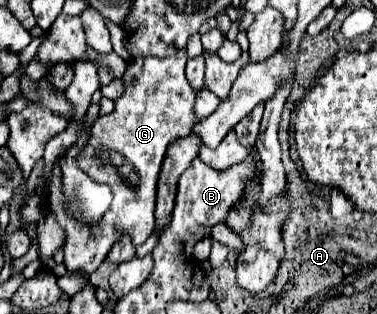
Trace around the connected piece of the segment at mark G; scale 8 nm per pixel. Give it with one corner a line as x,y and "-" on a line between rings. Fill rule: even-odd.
186,50
176,52
168,58
136,58
124,72
126,92
116,100
116,110
108,116
100,116
92,124
92,140
88,148
80,154
80,166
86,170
96,182
108,184
112,188
114,200
112,208
104,214
104,220
92,228
84,226
76,218
64,212
64,196
60,192
60,168
54,166
52,180
48,186
48,206
50,212
58,218
60,226
66,230
66,246
64,246
64,266
72,272
92,274
106,258
108,250
116,240
120,240
120,232
128,232
134,246
144,244
154,230
154,206
156,206
156,182
160,174
162,160
166,156
168,146
188,136
188,128
196,124
194,102
196,92
188,88
188,80
184,76
186,66
-
112,154
116,156
136,156
136,176
122,180
118,176
116,166
110,162

